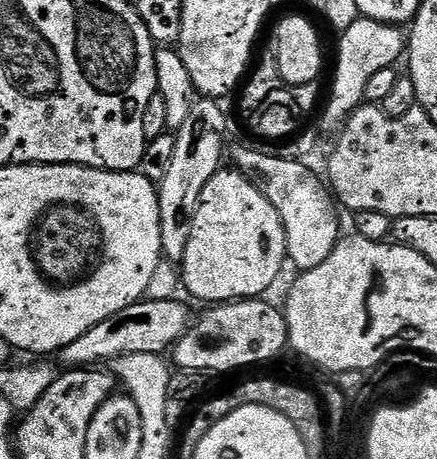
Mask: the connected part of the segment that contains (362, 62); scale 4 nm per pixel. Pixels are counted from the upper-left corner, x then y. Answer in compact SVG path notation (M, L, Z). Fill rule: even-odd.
M360 17L352 25L348 25L348 29L341 32L338 43L338 64L334 67L334 84L330 87L330 100L326 103L326 123L333 129L341 128L342 124L363 106L364 88L367 87L368 81L376 73L380 73L380 69L388 69L397 64L397 59L403 58L404 52L408 47L408 35L401 26L393 23L381 23L375 19Z

